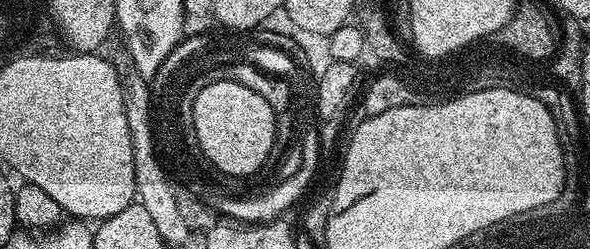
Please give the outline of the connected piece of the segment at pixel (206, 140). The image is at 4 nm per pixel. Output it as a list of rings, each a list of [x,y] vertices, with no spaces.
[[[222,82],[209,84],[196,96],[194,106],[194,128],[196,140],[211,161],[219,175],[231,174],[234,178],[246,178],[258,173],[266,157],[272,152],[274,145],[274,109],[264,100],[264,96],[256,96],[252,88],[244,88],[244,84]]]

